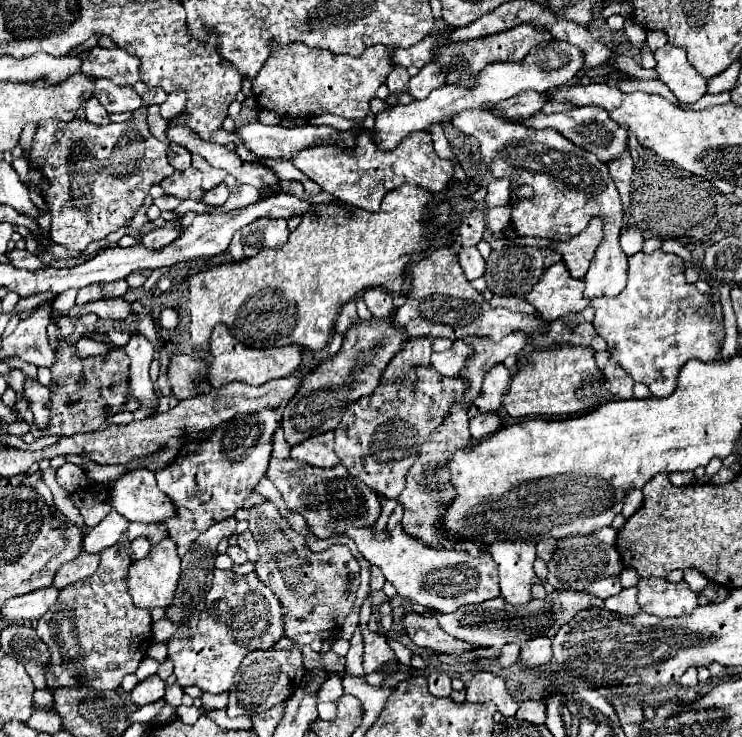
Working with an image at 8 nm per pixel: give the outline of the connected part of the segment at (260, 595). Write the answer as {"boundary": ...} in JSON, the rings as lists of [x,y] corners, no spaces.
{"boundary":[[[215,570],[211,590],[205,598],[205,608],[199,616],[199,624],[193,636],[189,638],[171,638],[167,642],[169,658],[175,664],[177,682],[185,686],[199,686],[203,692],[221,694],[227,692],[233,686],[233,676],[241,664],[241,660],[247,656],[247,652],[253,650],[271,650],[279,640],[283,638],[283,606],[279,604],[277,596],[267,588],[255,572],[251,574],[235,574],[231,570]]]}

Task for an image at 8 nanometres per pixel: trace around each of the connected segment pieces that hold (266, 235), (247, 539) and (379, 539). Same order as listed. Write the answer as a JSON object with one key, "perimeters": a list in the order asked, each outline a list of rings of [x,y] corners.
{"perimeters":[[[[255,220],[243,232],[245,256],[255,256],[261,248],[279,248],[287,242],[289,230],[285,220]]],[[[245,530],[243,534],[239,534],[237,536],[237,544],[249,554],[249,560],[251,562],[255,562],[257,558],[259,558],[259,552],[257,552],[257,542],[253,540],[253,536],[251,536],[251,532],[249,530]]],[[[399,524],[393,528],[393,532],[383,530],[379,534],[373,532],[373,528],[351,526],[345,534],[357,542],[357,548],[365,556],[365,560],[381,568],[387,582],[397,588],[399,596],[413,600],[421,606],[433,608],[437,612],[455,612],[461,606],[481,604],[499,596],[499,576],[489,552],[481,556],[471,556],[457,550],[427,548],[419,540],[407,536]]]]}

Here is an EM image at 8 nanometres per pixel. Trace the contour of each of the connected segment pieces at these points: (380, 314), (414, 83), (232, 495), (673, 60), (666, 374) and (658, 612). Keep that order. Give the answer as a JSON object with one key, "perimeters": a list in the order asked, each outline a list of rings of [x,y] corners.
{"perimeters":[[[[371,288],[363,294],[363,300],[375,318],[385,318],[393,312],[393,296],[383,292],[383,288]]],[[[425,64],[421,72],[409,80],[407,94],[413,96],[413,100],[423,100],[431,94],[431,90],[441,88],[445,82],[445,70],[441,70],[437,64]]],[[[275,408],[255,412],[253,422],[223,422],[209,438],[187,442],[177,458],[155,474],[157,486],[175,502],[175,516],[165,520],[165,526],[171,540],[177,544],[177,554],[181,558],[209,526],[231,518],[243,506],[257,482],[267,474],[273,434],[279,428],[279,422],[281,416]]],[[[667,44],[655,52],[655,58],[659,80],[667,84],[679,102],[695,104],[701,96],[707,94],[707,80],[703,80],[703,76],[691,68],[685,48]]],[[[655,250],[653,254],[635,254],[629,258],[629,280],[621,294],[613,298],[595,298],[591,306],[595,308],[595,328],[601,338],[611,348],[611,356],[619,360],[619,364],[629,372],[635,382],[643,382],[649,386],[655,398],[665,398],[675,392],[677,376],[683,364],[691,358],[699,358],[703,362],[713,362],[719,358],[725,326],[723,326],[723,310],[717,296],[701,294],[695,284],[685,280],[685,264],[679,256],[667,254],[663,250]]],[[[641,578],[637,584],[643,612],[655,616],[681,616],[697,608],[697,594],[685,584],[671,584],[665,578]]]]}

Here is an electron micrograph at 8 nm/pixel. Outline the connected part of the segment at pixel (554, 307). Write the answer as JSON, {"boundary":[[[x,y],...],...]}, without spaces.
{"boundary":[[[557,262],[543,272],[533,292],[529,292],[525,300],[545,322],[551,322],[569,312],[581,312],[589,304],[589,300],[583,298],[583,288],[583,280],[571,278],[567,266]]]}

